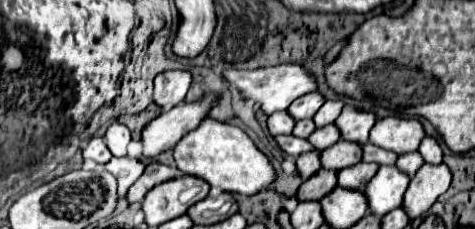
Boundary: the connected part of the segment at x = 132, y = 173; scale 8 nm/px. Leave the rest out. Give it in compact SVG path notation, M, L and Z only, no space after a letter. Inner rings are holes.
M112 157L108 163L105 164L105 169L116 176L118 182L118 202L122 204L122 198L126 194L126 190L140 178L140 174L144 172L145 165L138 159L125 157Z

